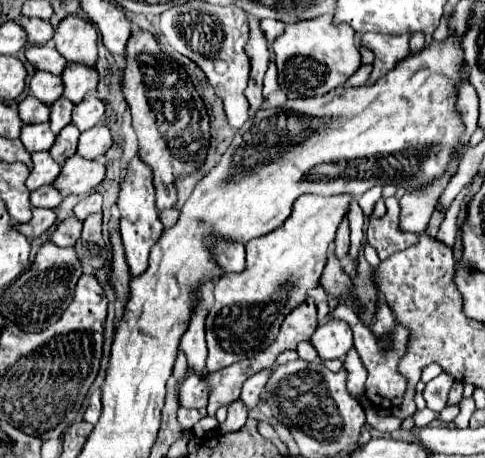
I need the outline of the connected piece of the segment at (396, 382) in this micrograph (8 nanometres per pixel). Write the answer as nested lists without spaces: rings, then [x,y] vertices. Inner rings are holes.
[[[338,302],[332,314],[336,318],[348,322],[352,332],[354,332],[354,346],[356,346],[360,358],[362,358],[364,368],[368,370],[368,380],[366,380],[366,396],[368,396],[368,400],[376,408],[396,408],[396,406],[400,406],[400,402],[404,398],[404,392],[406,392],[406,378],[398,372],[398,362],[400,362],[400,356],[404,356],[404,350],[408,350],[408,330],[404,330],[404,326],[396,328],[392,350],[390,352],[382,352],[380,350],[380,342],[376,340],[372,330],[358,320],[356,312],[346,302]]]

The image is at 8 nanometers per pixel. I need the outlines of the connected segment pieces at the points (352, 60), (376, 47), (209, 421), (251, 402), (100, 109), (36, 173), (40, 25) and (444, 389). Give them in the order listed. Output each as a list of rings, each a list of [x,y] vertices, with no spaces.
[[[318,16],[298,24],[288,24],[284,34],[274,40],[278,82],[288,98],[322,96],[342,86],[362,64],[350,26],[332,26],[332,16]]]
[[[364,34],[362,44],[368,46],[374,52],[374,70],[370,74],[368,82],[378,80],[388,70],[394,68],[396,62],[406,58],[410,54],[408,48],[408,36],[388,36],[388,34]]]
[[[206,416],[206,418],[202,418],[194,428],[192,428],[192,432],[194,432],[194,436],[204,436],[206,432],[210,432],[210,430],[214,430],[218,426],[218,422],[216,422],[216,418],[210,418],[210,416]]]
[[[260,370],[260,372],[256,372],[252,378],[248,378],[248,380],[244,382],[240,398],[242,398],[242,402],[246,404],[248,410],[252,410],[252,408],[256,406],[256,402],[258,402],[258,398],[260,398],[260,394],[262,394],[268,378],[270,378],[270,374],[272,374],[272,370]]]
[[[88,94],[80,104],[74,106],[72,112],[72,124],[84,132],[100,124],[104,118],[104,102],[100,102],[94,94]]]
[[[36,152],[32,154],[34,168],[30,170],[30,176],[26,180],[26,188],[32,192],[44,184],[52,184],[56,176],[60,174],[60,166],[50,158],[48,152]]]
[[[22,16],[18,20],[18,24],[26,30],[28,34],[28,44],[46,44],[52,34],[54,34],[54,28],[50,26],[50,22],[46,20],[40,20],[40,18],[28,18],[28,16]]]
[[[444,372],[426,384],[424,398],[426,398],[426,404],[430,410],[440,412],[446,406],[446,398],[448,398],[452,384],[454,384],[454,378],[450,374],[444,374]]]

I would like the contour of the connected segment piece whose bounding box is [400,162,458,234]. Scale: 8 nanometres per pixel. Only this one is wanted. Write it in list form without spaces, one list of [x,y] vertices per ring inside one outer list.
[[[452,162],[448,168],[448,174],[432,182],[428,188],[420,192],[408,192],[406,196],[400,198],[400,230],[402,232],[412,232],[412,234],[424,234],[430,216],[436,208],[436,200],[446,188],[448,180],[456,174],[458,162]]]

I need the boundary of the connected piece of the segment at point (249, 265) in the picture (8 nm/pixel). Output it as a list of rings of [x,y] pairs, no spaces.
[[[302,194],[294,206],[288,220],[272,230],[266,236],[250,240],[246,244],[246,268],[240,274],[224,274],[216,282],[214,290],[214,306],[206,316],[206,342],[208,342],[208,362],[206,372],[216,372],[226,368],[242,358],[250,358],[264,350],[268,344],[274,342],[284,318],[290,314],[292,308],[300,306],[308,296],[308,290],[318,286],[322,270],[326,266],[328,248],[336,238],[336,230],[340,222],[346,218],[354,196],[338,194],[338,196],[316,196],[316,194]]]

